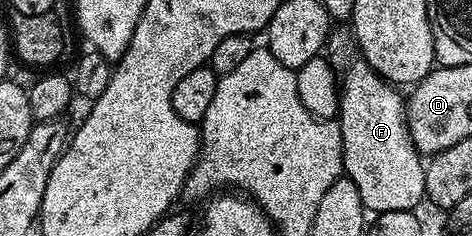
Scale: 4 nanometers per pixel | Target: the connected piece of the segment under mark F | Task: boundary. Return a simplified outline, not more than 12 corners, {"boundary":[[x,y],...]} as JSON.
{"boundary":[[334,29],[344,177],[374,215],[416,211],[406,99]]}

